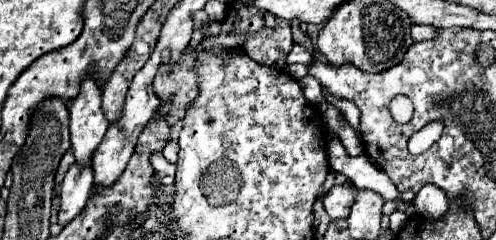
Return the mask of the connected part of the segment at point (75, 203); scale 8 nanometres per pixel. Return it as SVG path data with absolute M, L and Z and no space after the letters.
M73 164L61 182L59 224L71 222L81 212L81 208L85 208L91 188L93 188L93 170Z

